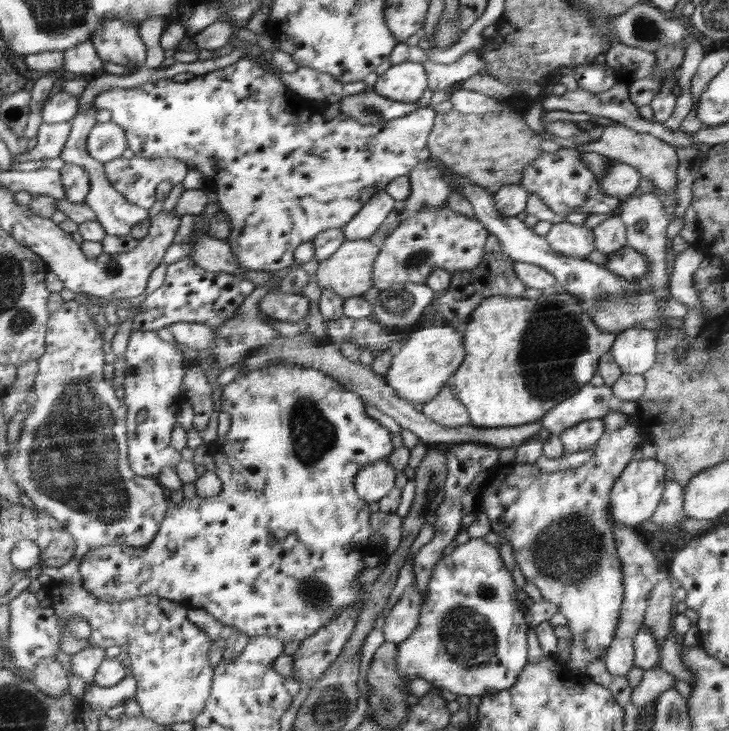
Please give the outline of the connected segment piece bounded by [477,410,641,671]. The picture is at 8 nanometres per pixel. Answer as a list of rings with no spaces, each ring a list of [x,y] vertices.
[[[610,412],[601,419],[605,421],[605,434],[592,457],[577,468],[544,472],[535,464],[500,464],[480,487],[478,509],[485,512],[492,524],[492,530],[504,537],[512,545],[516,564],[526,579],[540,589],[543,599],[558,606],[564,614],[568,628],[572,632],[571,646],[568,649],[568,664],[574,671],[586,668],[588,660],[604,658],[608,646],[613,642],[617,630],[620,605],[622,605],[622,564],[614,546],[609,505],[613,484],[632,460],[633,449],[640,443],[639,427],[629,420],[629,415]]]

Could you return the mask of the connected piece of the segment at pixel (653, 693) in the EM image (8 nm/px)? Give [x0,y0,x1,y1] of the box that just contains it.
[630,668,676,706]

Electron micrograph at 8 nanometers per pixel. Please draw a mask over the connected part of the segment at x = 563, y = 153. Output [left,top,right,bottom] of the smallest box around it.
[521,147,620,215]

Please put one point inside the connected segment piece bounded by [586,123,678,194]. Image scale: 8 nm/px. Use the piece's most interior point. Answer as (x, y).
(657, 161)

